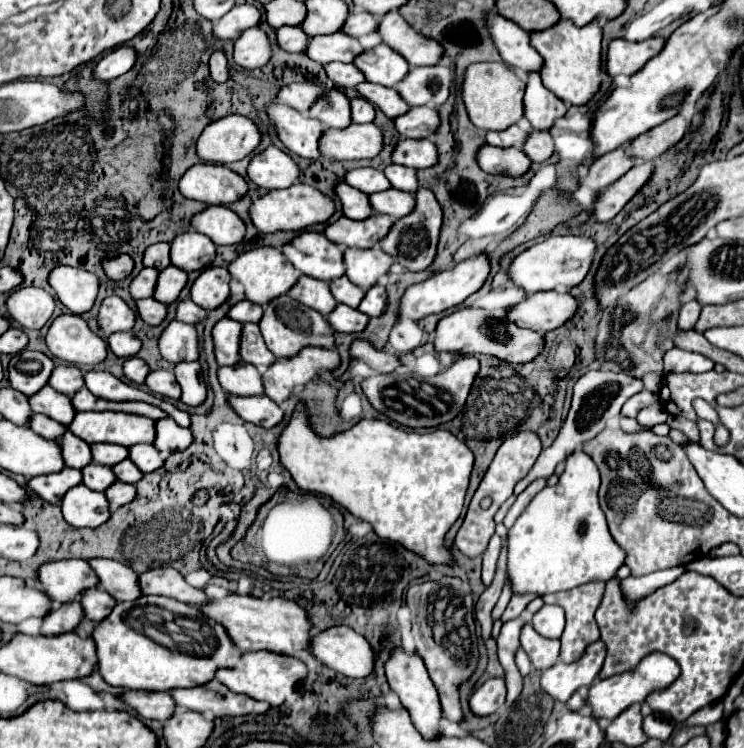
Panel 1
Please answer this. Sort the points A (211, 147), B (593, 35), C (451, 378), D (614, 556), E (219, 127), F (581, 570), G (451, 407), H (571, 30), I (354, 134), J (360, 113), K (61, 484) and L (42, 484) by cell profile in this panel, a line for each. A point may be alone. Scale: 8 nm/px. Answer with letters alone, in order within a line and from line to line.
A E
B H
C G
D F
I
J
K L

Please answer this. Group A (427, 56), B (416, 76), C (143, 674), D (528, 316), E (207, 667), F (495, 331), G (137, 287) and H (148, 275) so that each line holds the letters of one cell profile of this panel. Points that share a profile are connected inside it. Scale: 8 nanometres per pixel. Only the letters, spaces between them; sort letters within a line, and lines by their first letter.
A
B
C E
D
F
G H

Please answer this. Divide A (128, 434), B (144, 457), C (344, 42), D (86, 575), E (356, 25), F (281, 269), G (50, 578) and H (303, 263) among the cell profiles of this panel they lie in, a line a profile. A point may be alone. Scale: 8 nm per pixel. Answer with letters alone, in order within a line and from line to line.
A
B
C
D G
E
F
H

